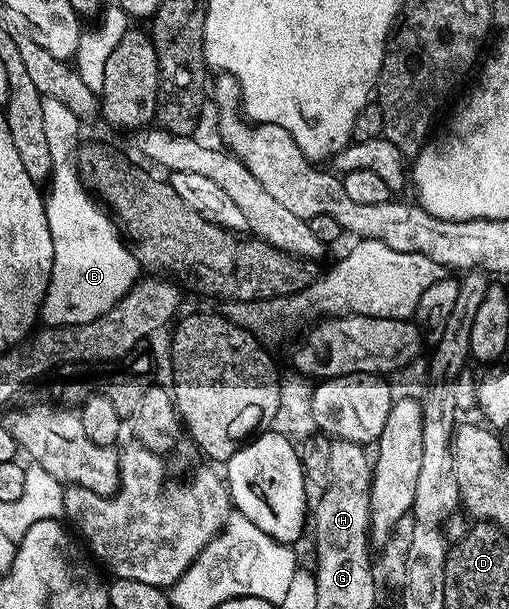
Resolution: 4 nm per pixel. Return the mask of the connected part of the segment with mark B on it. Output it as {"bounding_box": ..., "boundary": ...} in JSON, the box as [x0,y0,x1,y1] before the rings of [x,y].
{"bounding_box":[39,98,139,327],"boundary":[[[43,98],[43,126],[53,162],[44,196],[53,242],[53,268],[39,315],[47,327],[83,325],[107,313],[129,292],[139,278],[139,264],[126,240],[113,228],[114,220],[81,183],[77,172],[77,130],[83,127],[82,120],[63,101]]]}

